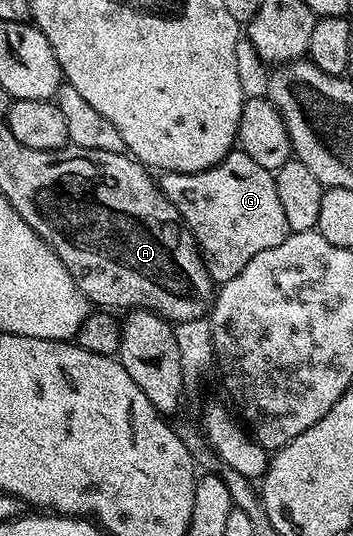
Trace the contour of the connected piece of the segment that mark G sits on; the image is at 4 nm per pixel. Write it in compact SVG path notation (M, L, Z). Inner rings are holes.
M229 151L218 165L198 173L163 172L158 179L160 191L178 209L184 224L196 238L200 255L213 284L238 277L253 257L265 249L282 245L290 234L282 201L278 201L276 177L258 165L244 151Z

